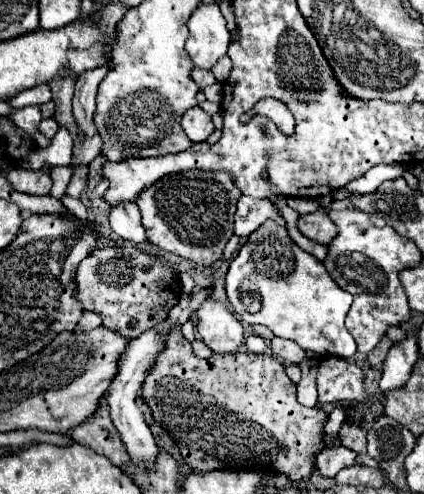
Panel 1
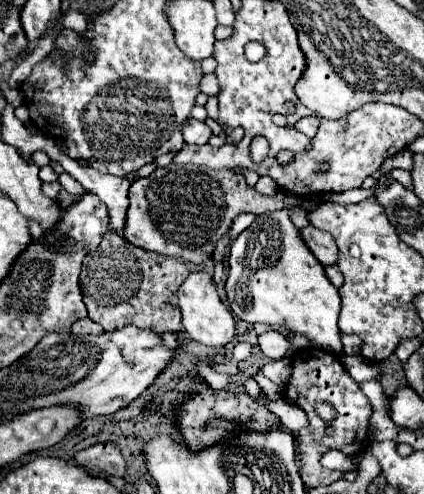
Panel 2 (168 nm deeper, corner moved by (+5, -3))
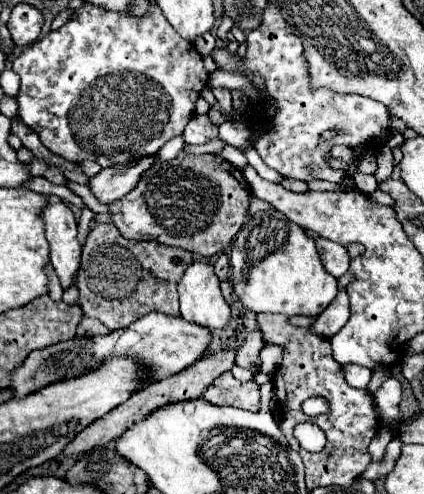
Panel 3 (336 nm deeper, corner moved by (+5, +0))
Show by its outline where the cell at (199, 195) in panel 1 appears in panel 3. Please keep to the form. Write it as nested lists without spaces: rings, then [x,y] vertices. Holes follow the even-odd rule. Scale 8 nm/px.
[[[218,154],[178,156],[170,162],[152,164],[132,192],[110,204],[112,222],[124,238],[152,238],[210,258],[232,242],[248,216],[252,192],[238,172]]]

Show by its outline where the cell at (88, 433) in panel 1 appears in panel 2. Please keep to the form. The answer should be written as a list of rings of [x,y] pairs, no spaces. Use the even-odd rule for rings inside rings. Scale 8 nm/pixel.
[[[100,443],[76,453],[76,465],[90,471],[90,475],[124,477],[126,461],[114,443]]]

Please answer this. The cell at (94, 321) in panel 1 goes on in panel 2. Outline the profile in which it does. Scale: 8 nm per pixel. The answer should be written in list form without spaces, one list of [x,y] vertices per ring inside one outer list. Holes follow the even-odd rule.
[[[80,319],[76,321],[76,325],[72,327],[72,333],[80,335],[80,333],[92,333],[92,335],[100,335],[104,329],[100,329],[100,325],[96,325],[92,319]]]

